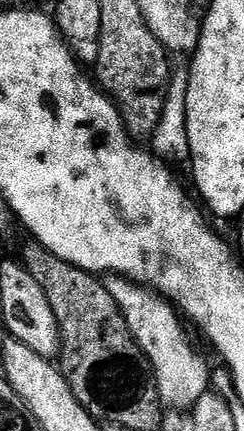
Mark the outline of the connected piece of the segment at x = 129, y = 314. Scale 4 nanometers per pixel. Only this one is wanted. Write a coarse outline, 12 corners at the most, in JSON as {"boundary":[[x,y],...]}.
{"boundary":[[122,277],[105,284],[157,375],[188,413],[211,386],[206,358],[181,338],[168,301]]}

